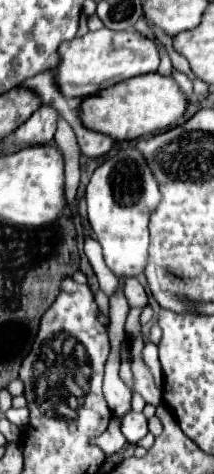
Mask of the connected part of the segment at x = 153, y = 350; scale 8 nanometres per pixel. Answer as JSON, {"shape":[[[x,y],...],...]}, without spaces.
{"shape":[[[153,342],[145,344],[143,360],[145,360],[145,364],[149,366],[149,370],[151,370],[153,378],[155,378],[155,386],[161,390],[163,388],[163,370],[161,370],[161,364],[159,364],[159,358],[157,358],[157,346]]]}

